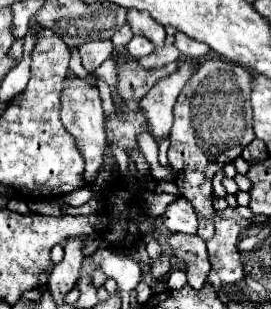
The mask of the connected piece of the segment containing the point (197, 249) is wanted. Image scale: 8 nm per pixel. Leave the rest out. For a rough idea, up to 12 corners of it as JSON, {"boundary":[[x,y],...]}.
{"boundary":[[200,235],[168,237],[172,255],[186,265],[188,285],[200,289],[210,271]]}

